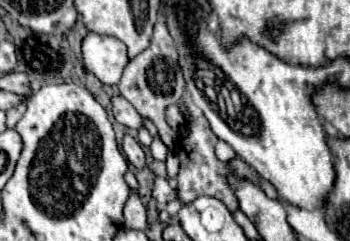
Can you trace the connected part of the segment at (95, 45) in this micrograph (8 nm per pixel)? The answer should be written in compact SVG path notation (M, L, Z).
M94 32L82 40L82 60L84 68L104 84L118 84L128 64L126 46L118 38Z

